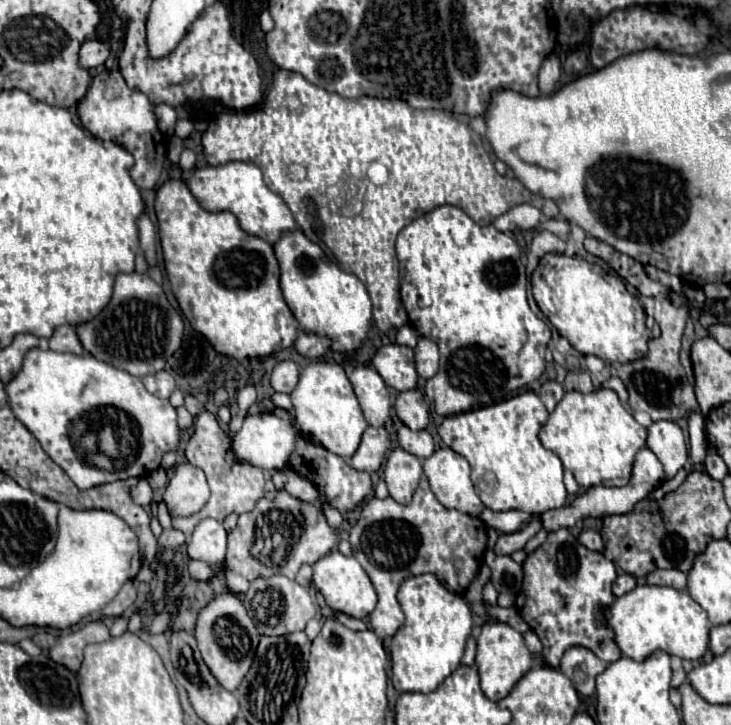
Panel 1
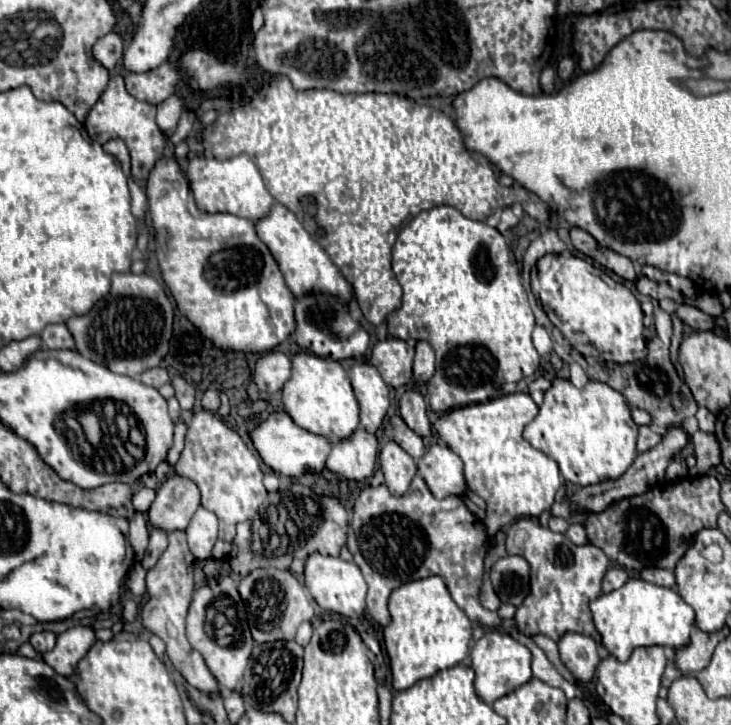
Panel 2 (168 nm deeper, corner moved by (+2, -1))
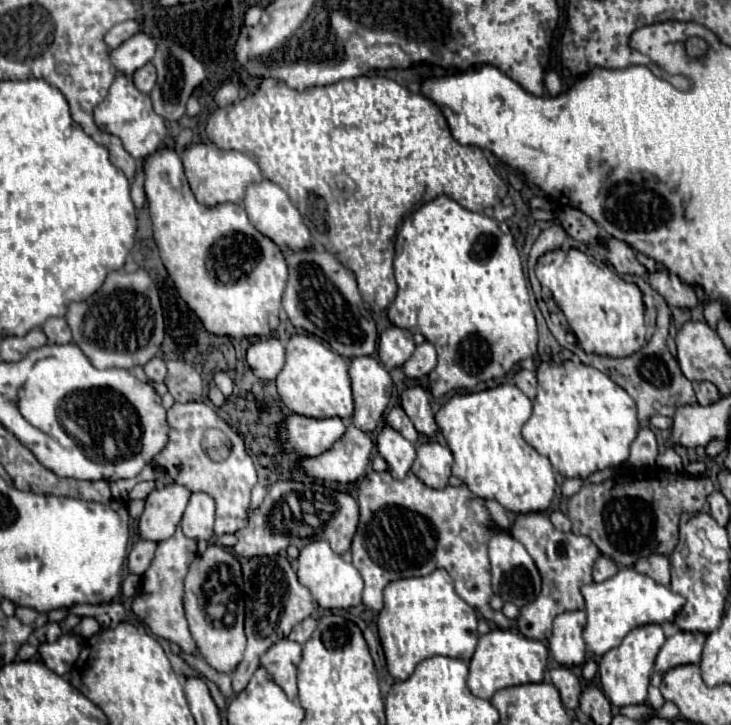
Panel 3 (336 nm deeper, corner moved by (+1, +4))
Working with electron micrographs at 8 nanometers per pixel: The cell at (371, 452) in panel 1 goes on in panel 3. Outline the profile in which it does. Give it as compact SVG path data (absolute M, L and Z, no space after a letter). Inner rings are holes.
M348 424L344 436L338 438L330 450L322 452L318 458L302 458L300 464L314 478L348 484L364 476L372 448L374 442L370 436L354 424Z

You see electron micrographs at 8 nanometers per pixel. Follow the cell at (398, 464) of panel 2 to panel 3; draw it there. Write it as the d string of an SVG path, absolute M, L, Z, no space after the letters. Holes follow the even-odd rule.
M384 426L384 430L376 440L376 446L380 456L388 462L388 472L392 474L392 478L402 480L414 464L414 458L416 458L414 446L390 426Z

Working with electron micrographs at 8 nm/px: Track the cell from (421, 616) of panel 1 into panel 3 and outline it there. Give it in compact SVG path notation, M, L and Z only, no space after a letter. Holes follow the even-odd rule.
M434 570L422 578L394 580L384 590L384 608L378 616L378 634L392 678L406 680L414 668L432 656L470 660L478 642L476 612L454 590L446 570Z

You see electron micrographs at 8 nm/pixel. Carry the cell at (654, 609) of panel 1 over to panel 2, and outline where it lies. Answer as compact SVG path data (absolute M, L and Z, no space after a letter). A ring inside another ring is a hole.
M629 579L625 587L599 595L589 601L589 609L593 613L595 629L601 635L601 647L617 661L627 661L635 647L667 645L677 649L689 641L689 633L695 625L693 609L675 589L659 587L643 579Z

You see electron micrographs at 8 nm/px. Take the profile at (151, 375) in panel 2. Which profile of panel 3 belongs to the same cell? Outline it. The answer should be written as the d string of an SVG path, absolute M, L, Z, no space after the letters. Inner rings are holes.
M152 358L146 366L144 372L150 382L162 382L166 378L166 362L162 358Z

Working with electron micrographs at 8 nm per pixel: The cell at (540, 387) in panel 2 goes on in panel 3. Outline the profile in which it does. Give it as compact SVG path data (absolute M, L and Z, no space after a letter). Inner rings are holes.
M520 370L514 374L514 382L516 386L530 398L536 398L536 390L538 390L538 380L536 380L536 372L528 372L528 370Z

